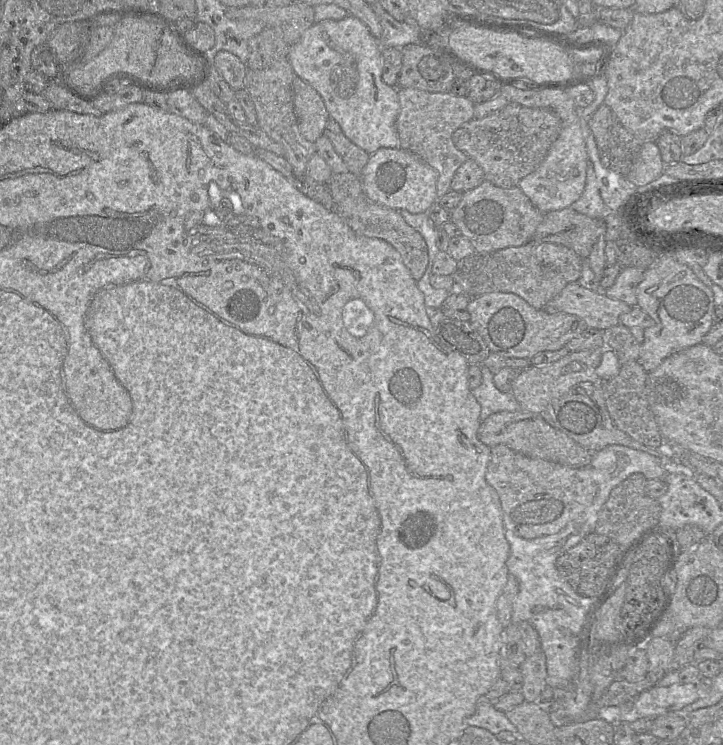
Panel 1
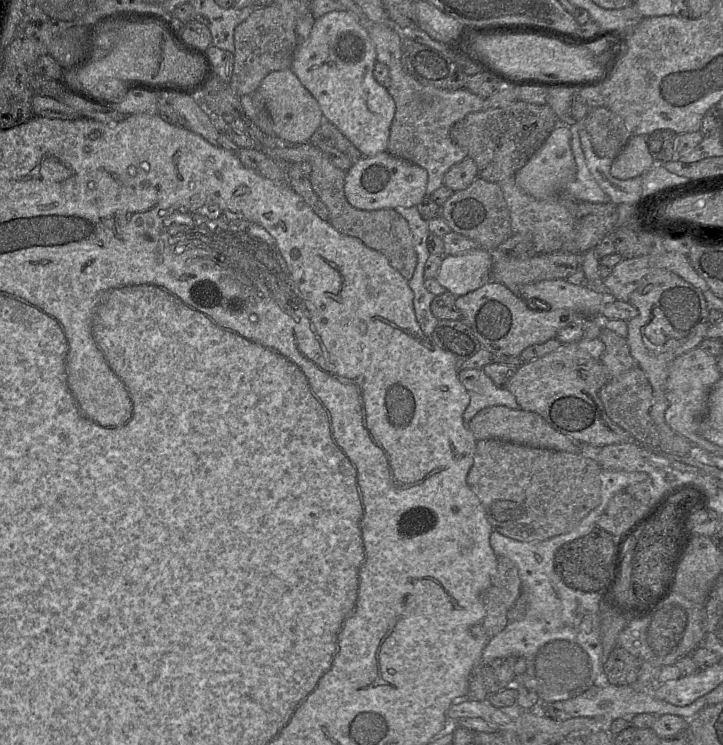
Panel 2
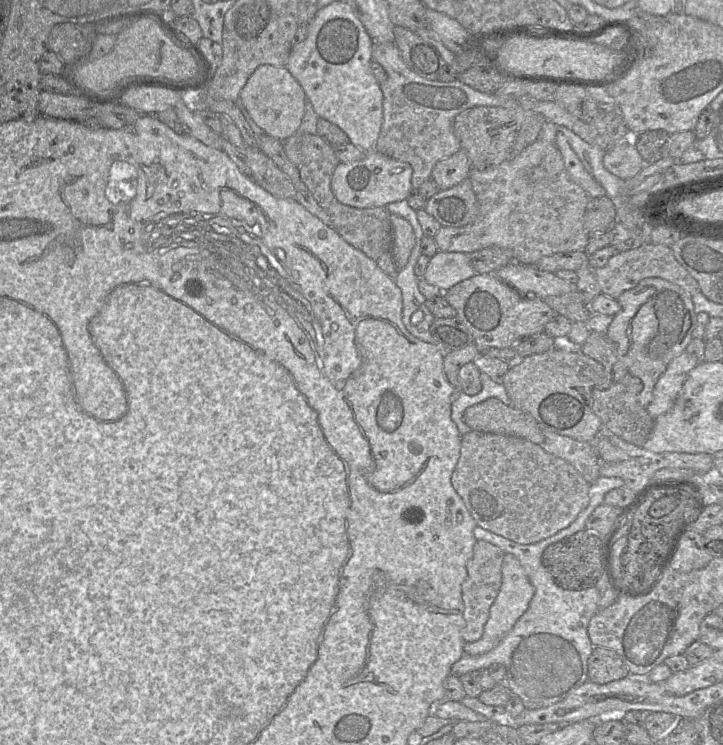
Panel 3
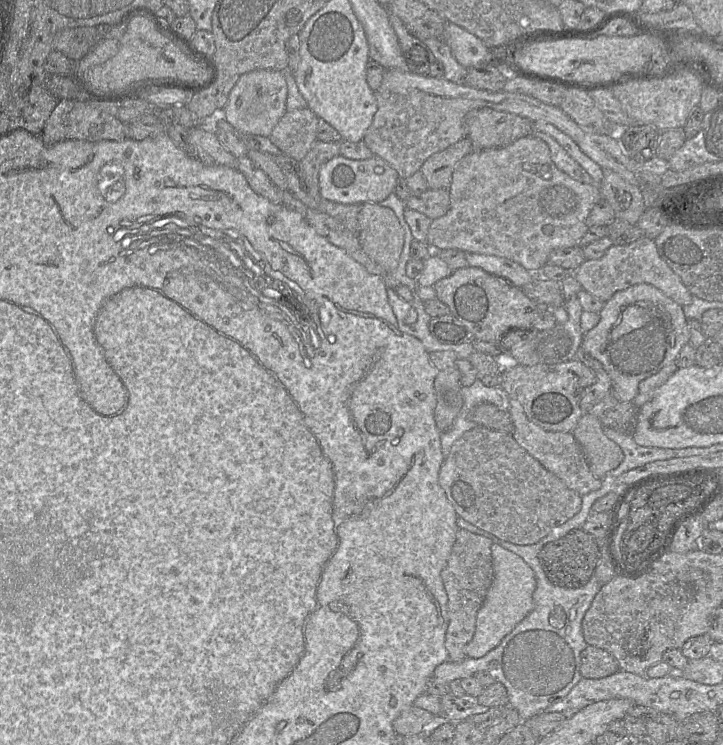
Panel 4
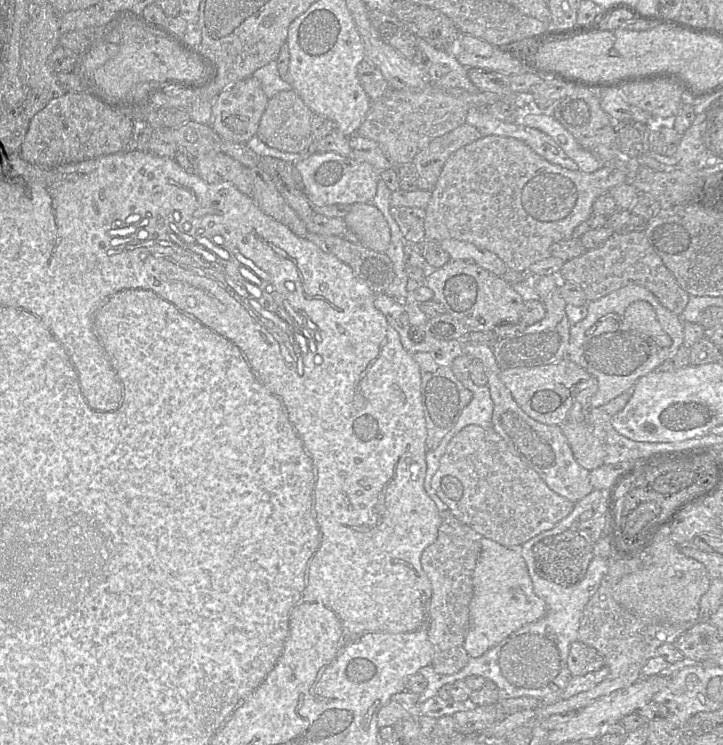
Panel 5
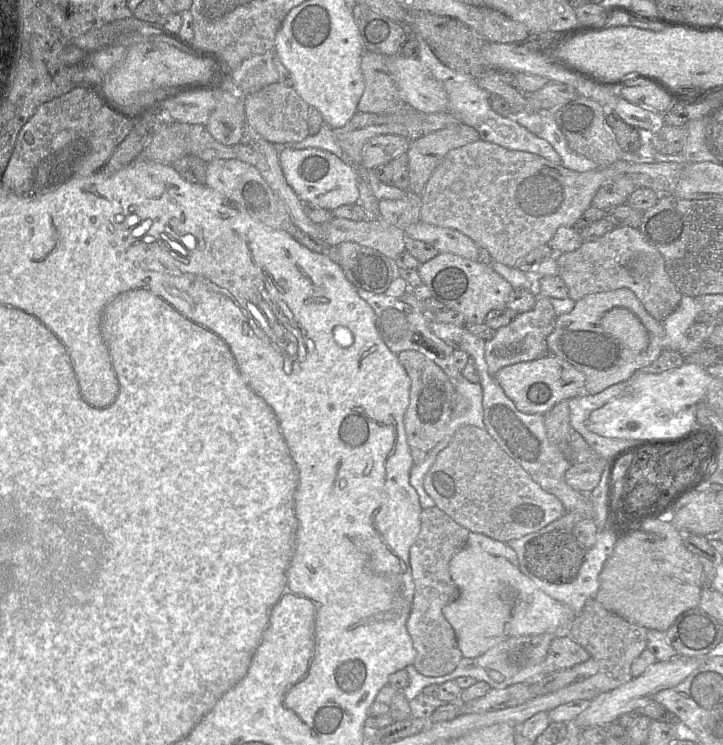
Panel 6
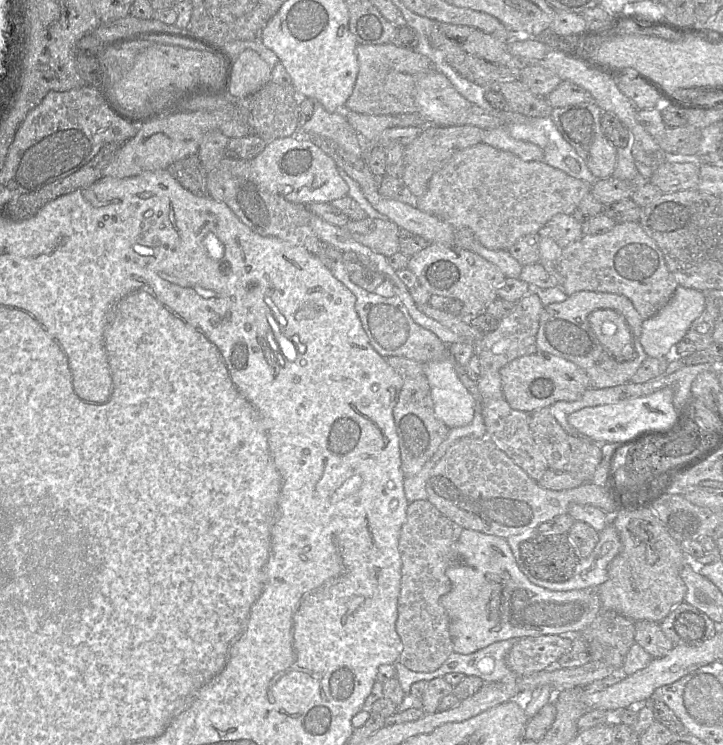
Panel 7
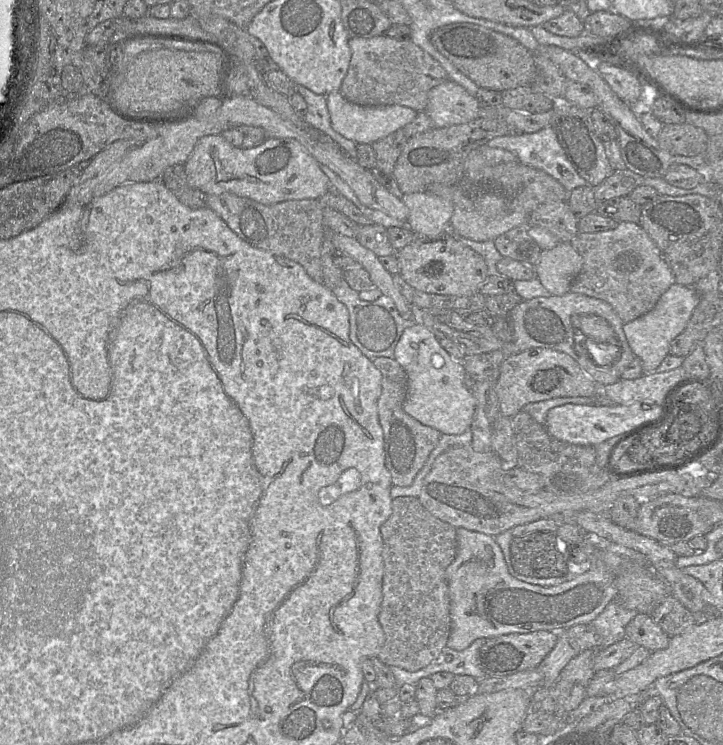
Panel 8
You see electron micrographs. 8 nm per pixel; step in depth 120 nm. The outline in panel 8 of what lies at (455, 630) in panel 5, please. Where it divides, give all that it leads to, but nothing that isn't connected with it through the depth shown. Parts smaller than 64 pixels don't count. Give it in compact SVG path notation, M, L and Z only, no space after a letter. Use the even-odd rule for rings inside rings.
M403 496L392 500L392 513L380 527L380 532L384 573L378 620L385 634L385 643L377 658L387 666L415 672L428 666L447 646L451 618L446 569L456 557L456 528L433 516L417 497Z

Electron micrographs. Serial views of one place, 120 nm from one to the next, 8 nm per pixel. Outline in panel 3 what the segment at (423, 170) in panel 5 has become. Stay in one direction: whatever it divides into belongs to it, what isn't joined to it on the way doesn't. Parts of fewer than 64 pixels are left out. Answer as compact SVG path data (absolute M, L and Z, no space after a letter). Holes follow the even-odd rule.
M460 149L450 157L436 163L431 179L437 183L440 190L446 190L467 179L471 169L472 165L467 153Z

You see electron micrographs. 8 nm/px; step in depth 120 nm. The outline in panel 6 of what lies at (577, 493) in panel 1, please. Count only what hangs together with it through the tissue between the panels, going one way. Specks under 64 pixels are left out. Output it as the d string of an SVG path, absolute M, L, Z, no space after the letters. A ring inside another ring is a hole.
M464 425L457 429L450 443L437 456L424 479L424 489L435 506L470 532L482 533L508 542L536 532L559 519L565 512L563 503L536 483L524 468L511 458L485 428Z

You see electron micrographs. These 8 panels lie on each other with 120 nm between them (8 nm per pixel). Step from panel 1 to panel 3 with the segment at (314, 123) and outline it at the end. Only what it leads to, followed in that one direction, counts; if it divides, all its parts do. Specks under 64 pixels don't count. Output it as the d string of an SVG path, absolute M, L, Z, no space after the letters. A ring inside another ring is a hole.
M259 66L242 88L238 103L263 131L280 141L296 134L305 114L306 95L286 67Z

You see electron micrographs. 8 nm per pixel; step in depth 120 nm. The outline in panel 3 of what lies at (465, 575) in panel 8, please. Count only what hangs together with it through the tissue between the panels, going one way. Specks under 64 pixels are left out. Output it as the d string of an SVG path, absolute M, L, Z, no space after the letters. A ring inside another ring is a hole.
M504 553L501 587L490 608L489 618L484 626L483 634L479 640L466 643L464 646L464 653L471 656L478 656L495 648L513 628L519 618L527 611L533 595L534 587L519 560L510 553Z

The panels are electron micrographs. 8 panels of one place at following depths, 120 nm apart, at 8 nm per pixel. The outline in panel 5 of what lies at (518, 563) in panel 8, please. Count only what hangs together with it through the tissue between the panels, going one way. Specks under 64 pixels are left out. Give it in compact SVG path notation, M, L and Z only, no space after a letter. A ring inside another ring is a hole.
M575 527L542 539L534 544L532 551L537 577L561 586L574 586L581 582L586 575L589 563L595 556L594 544Z

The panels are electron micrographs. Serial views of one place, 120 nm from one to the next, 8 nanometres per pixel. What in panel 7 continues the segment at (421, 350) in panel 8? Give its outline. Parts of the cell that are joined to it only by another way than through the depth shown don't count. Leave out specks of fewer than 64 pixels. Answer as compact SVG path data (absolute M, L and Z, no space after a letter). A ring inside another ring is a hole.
M450 353L442 360L422 364L436 416L448 428L468 425L476 410L476 398L459 379L459 367Z

